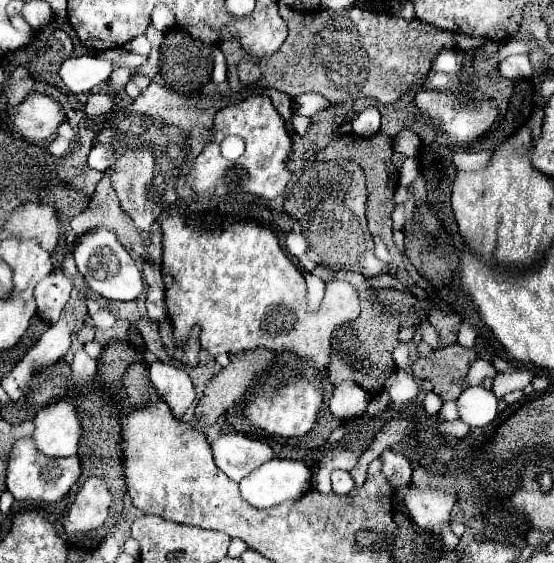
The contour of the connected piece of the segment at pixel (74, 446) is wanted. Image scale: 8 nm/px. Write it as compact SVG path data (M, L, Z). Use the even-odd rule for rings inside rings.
M60 399L42 407L36 417L34 441L36 447L48 457L76 455L82 437L82 425L76 413L76 405L70 399Z

